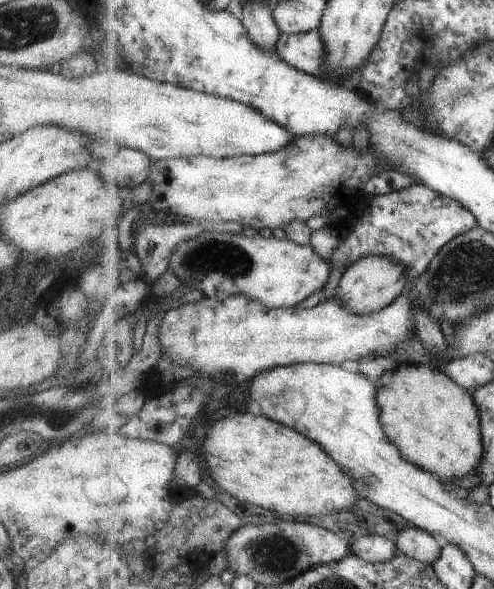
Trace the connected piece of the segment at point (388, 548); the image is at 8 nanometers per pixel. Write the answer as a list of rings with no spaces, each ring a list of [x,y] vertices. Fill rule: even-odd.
[[[368,534],[358,536],[351,545],[351,553],[370,563],[382,563],[398,555],[397,545],[386,536]]]

